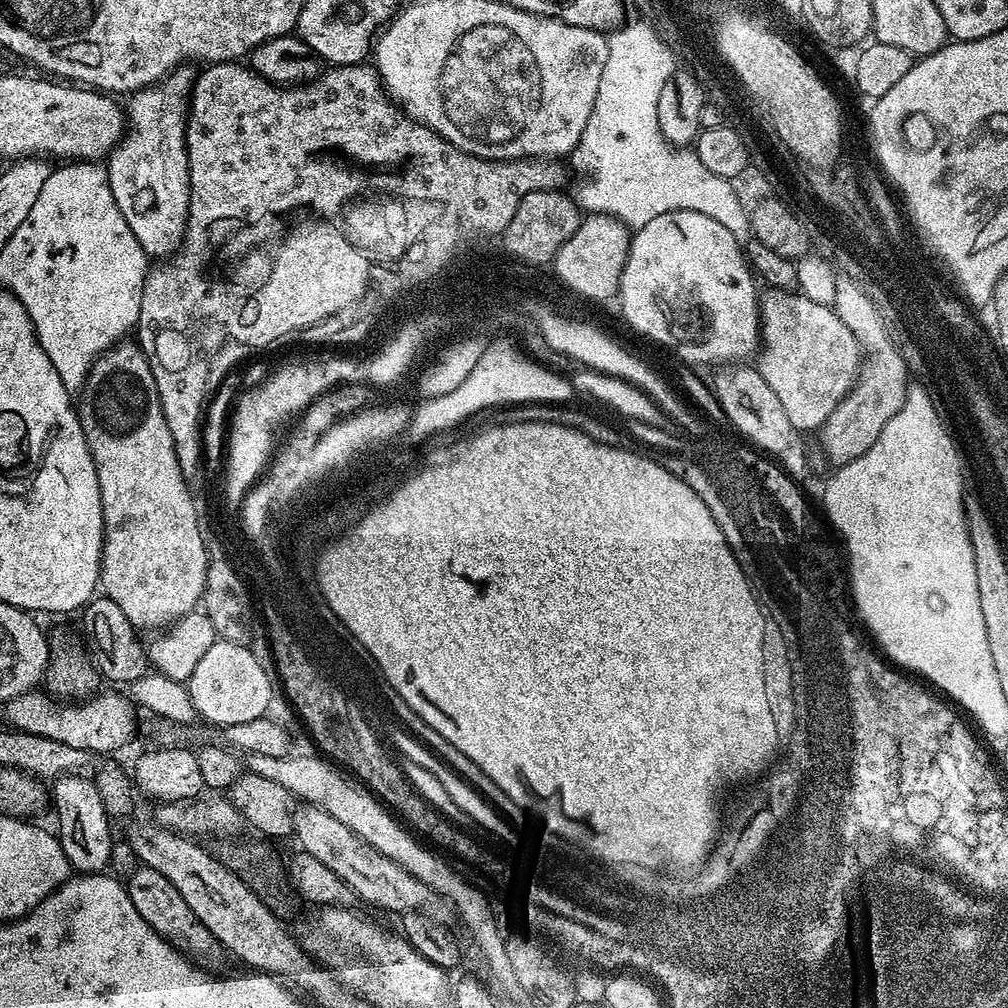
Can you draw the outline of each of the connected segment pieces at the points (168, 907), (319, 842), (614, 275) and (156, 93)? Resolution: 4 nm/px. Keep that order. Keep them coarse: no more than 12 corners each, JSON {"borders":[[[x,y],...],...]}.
{"borders":[[[137,866],[126,891],[142,922],[197,968],[225,948],[165,875]],[[295,805],[301,851],[390,912],[434,894],[330,813]],[[588,214],[556,276],[588,300],[617,295],[629,229]],[[181,66],[127,97],[110,190],[150,258],[181,249],[190,202]]]}

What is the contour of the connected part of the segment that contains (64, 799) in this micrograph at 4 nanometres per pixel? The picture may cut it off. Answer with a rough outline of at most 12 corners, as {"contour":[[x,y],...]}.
{"contour":[[55,777],[50,804],[69,869],[103,873],[114,835],[95,779]]}

